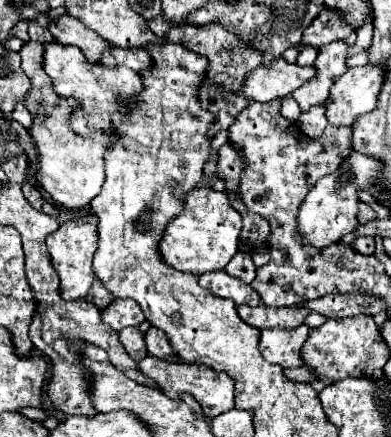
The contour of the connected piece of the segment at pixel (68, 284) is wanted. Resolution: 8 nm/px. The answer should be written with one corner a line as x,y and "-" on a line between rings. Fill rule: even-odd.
96,217
62,223
58,227
58,231
54,231
54,233
50,233
46,237
46,245
48,245
48,251
52,255
52,265
56,267
58,275
60,275
60,291
62,291
62,297
66,301
86,297
90,287
92,287
92,281
96,279
94,269
92,269
92,257
94,257
94,251
96,251
96,239
98,239

